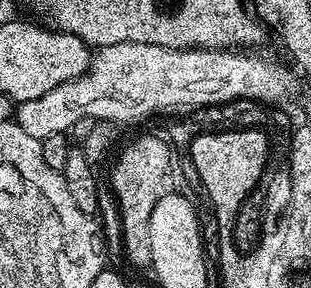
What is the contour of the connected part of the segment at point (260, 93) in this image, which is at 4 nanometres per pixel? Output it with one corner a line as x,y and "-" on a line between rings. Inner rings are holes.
117,43
116,45
97,48
97,50
93,52
90,67
80,77
76,77
64,85
56,85
56,89
44,93
44,97
36,97
32,101
24,101
23,103
17,104
16,121
20,125
20,129
24,129
24,133
28,133
32,137
42,140
44,137
52,137
53,135
61,135
69,132
71,127
76,124
76,121
80,121
80,117
89,117
95,121
109,121
111,123
125,125
125,123
134,123
137,119
146,119
149,115
158,115
161,111
186,113
182,111
190,111
193,107
214,107
217,103
230,103
233,99
258,99
254,101
262,105
278,105
281,104
281,99
288,98
293,91
294,75
288,68
281,67
278,63
269,63
266,59
257,59
254,53
243,53
238,49
168,49
160,45

